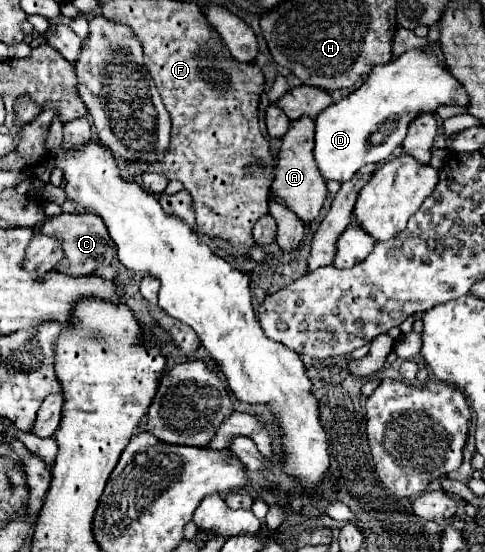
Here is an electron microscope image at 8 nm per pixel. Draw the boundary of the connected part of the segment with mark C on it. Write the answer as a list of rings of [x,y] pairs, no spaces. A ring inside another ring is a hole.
[[[64,212],[60,216],[48,218],[40,226],[42,234],[46,236],[58,236],[62,238],[62,248],[64,248],[64,260],[60,260],[58,268],[66,274],[92,274],[98,268],[106,268],[112,264],[116,256],[114,240],[110,240],[110,234],[106,232],[106,226],[100,216],[94,216],[92,212],[80,212],[80,214],[70,214]]]

